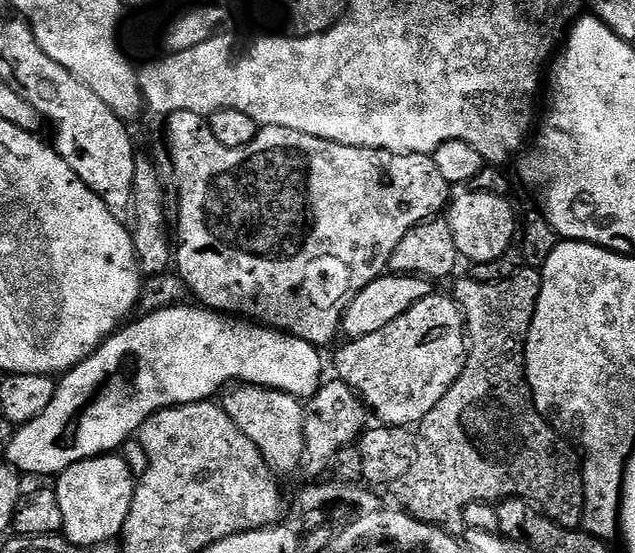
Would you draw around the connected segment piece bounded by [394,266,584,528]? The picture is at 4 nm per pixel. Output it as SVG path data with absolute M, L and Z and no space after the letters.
M524 266L521 269L521 272L516 272L513 276L508 274L499 280L477 280L475 278L469 278L469 280L460 280L456 284L454 299L464 309L466 335L470 341L468 361L464 367L464 372L458 378L458 382L454 382L454 386L450 386L450 390L446 390L442 402L438 402L438 406L434 406L434 410L430 410L430 414L426 414L426 418L420 421L418 431L415 433L416 457L414 458L414 466L410 466L410 470L406 470L406 474L402 474L402 478L398 478L394 485L396 496L400 499L399 507L407 512L408 515L413 516L415 520L421 520L427 524L435 524L437 526L452 526L448 524L454 523L455 520L459 521L464 515L466 506L485 502L499 502L507 500L509 496L522 496L525 498L535 498L537 501L544 500L544 504L542 503L544 513L564 528L580 528L583 525L584 473L582 471L581 457L578 455L577 449L561 433L557 432L552 427L552 423L536 409L536 403L528 385L528 371L526 370L526 362L524 361L524 347L530 334L534 310L538 306L542 282L540 281L540 272L535 267Z

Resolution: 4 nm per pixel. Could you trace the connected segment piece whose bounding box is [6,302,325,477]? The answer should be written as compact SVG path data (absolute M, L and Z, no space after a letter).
M181 302L172 308L141 315L141 320L133 319L113 332L78 367L63 373L56 385L54 402L50 402L38 418L17 427L14 438L6 446L8 463L21 474L55 477L78 462L120 450L158 410L172 408L175 404L212 400L219 388L227 389L237 382L273 388L297 398L311 398L320 389L325 379L324 360L320 357L323 356L321 349L315 344L259 322L249 322L203 306L195 307Z

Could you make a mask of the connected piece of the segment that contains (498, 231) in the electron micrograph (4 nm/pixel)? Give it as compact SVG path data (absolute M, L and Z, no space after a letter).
M464 190L460 196L453 197L448 208L447 221L451 226L451 233L454 234L455 244L463 259L470 260L472 264L497 263L515 241L518 234L518 216L505 196L496 195L493 192L482 192L478 190Z

